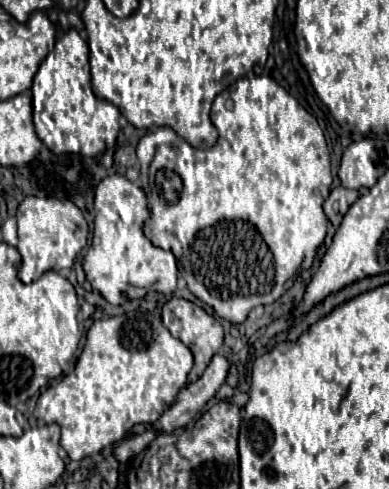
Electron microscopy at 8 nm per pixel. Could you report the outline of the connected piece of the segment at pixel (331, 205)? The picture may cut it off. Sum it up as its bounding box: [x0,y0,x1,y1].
[325,186,359,228]

